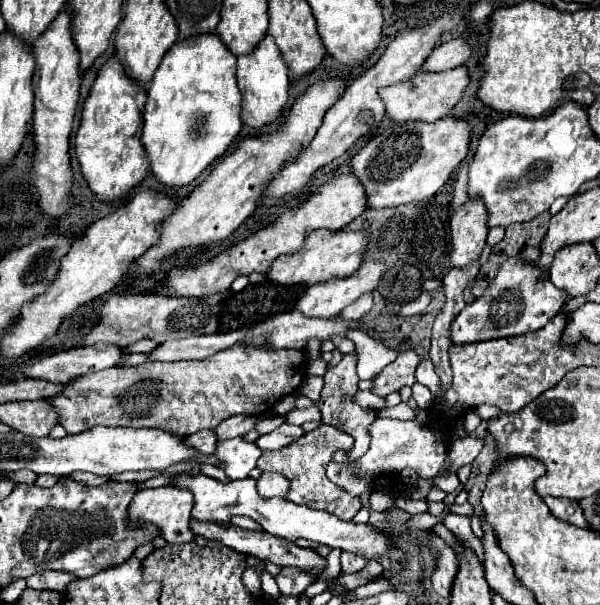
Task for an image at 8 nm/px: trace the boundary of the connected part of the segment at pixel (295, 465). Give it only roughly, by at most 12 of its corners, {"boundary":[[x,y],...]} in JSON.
{"boundary":[[320,424],[282,450],[268,450],[258,468],[284,474],[286,494],[342,520],[362,508],[334,486],[326,466],[354,438]]}

